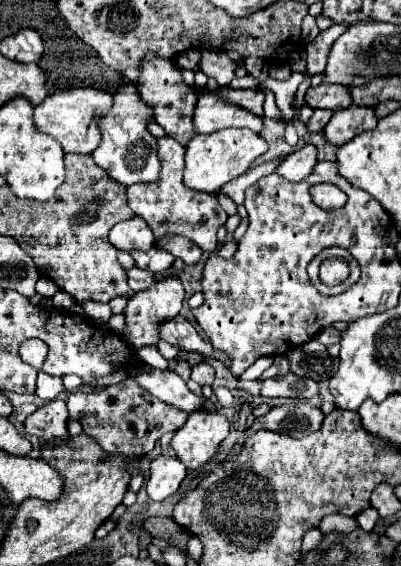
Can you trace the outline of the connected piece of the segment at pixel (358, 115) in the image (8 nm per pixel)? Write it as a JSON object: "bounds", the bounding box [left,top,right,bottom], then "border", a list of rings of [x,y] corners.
{"bounds":[325,106,377,146],"border":[[[349,106],[345,110],[337,110],[329,124],[325,126],[325,138],[333,144],[339,146],[353,136],[371,130],[377,126],[377,116],[375,116],[375,106]]]}

